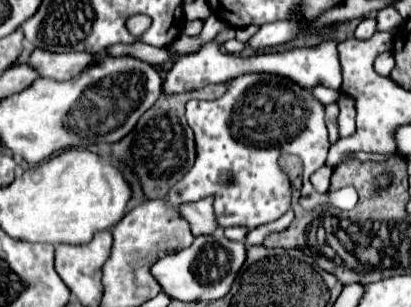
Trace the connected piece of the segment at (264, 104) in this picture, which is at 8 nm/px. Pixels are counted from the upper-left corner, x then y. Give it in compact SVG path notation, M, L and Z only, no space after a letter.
M240 75L232 79L230 89L226 95L214 101L198 101L192 99L186 103L186 119L196 135L196 163L194 167L170 189L168 201L178 207L180 203L200 201L204 197L214 197L214 215L220 227L246 227L254 229L262 223L270 223L284 215L290 209L290 181L288 175L278 167L278 157L282 153L298 155L304 163L302 173L302 199L300 205L304 209L312 209L318 205L332 205L338 209L348 211L356 205L356 191L354 189L340 189L330 195L318 193L312 183L310 175L326 163L326 155L330 149L328 131L324 125L324 105L320 105L308 89L298 87L290 79L278 75Z

